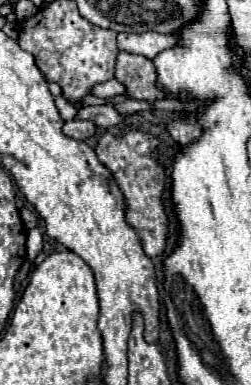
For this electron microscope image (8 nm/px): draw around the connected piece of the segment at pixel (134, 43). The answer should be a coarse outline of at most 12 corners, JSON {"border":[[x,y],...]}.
{"border":[[117,35],[117,47],[153,59],[179,45],[173,35]]}

